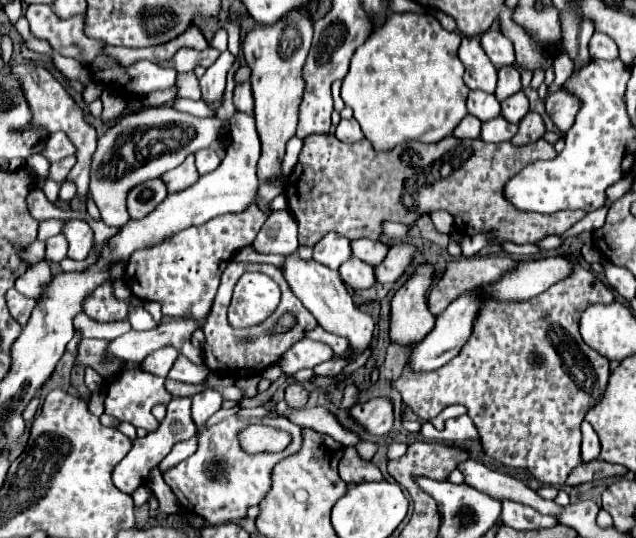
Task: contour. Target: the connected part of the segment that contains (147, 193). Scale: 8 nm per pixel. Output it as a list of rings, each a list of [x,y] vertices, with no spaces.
[[[152,179],[152,181],[144,181],[136,187],[132,187],[128,191],[128,213],[132,219],[144,219],[146,215],[150,215],[156,205],[160,205],[164,201],[164,197],[168,195],[168,191],[164,189],[160,179]]]

